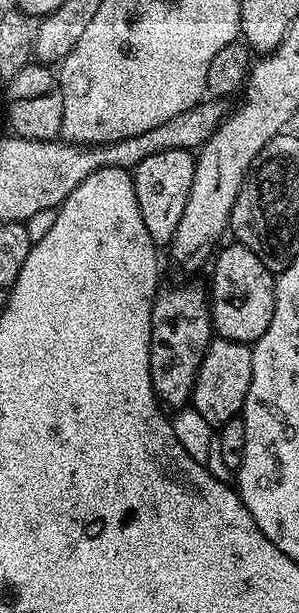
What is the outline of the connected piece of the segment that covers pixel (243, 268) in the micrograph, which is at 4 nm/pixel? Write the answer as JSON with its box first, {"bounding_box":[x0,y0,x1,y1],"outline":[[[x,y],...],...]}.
{"bounding_box":[208,243,275,343],"outline":[[[230,243],[227,249],[218,253],[214,261],[214,270],[210,273],[208,284],[208,304],[210,307],[210,324],[217,336],[229,341],[245,341],[253,343],[268,331],[268,323],[272,323],[274,310],[275,274],[268,271],[248,251],[248,247]]]}

